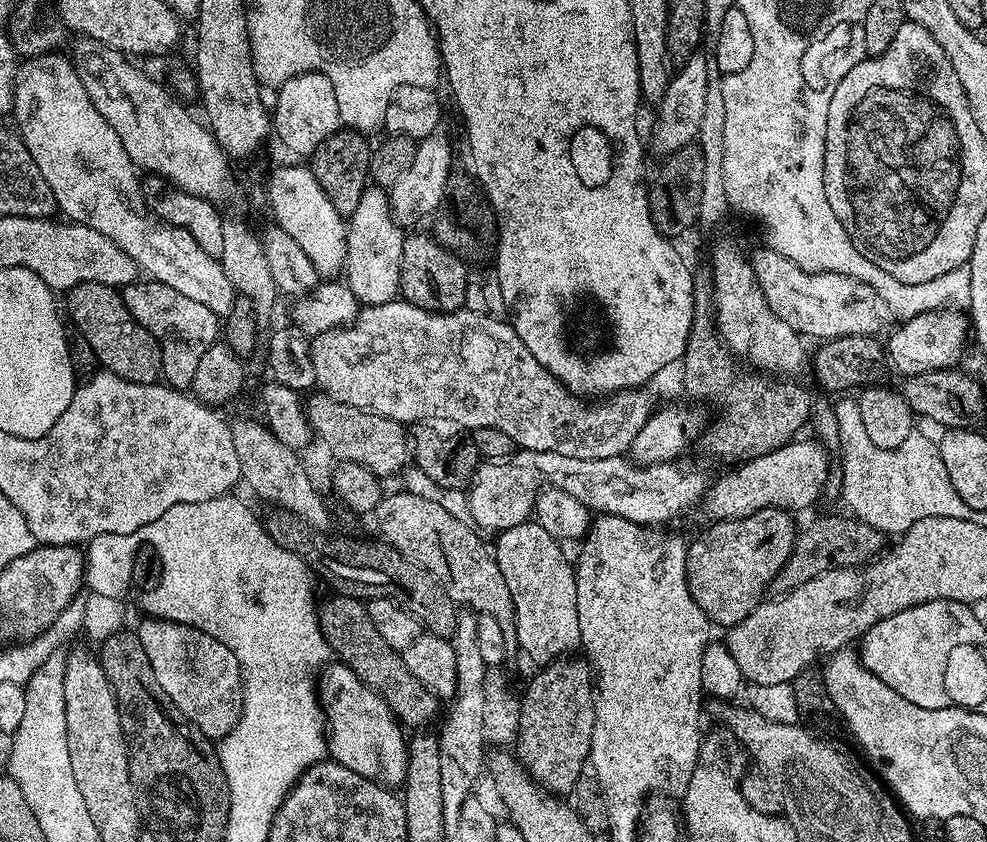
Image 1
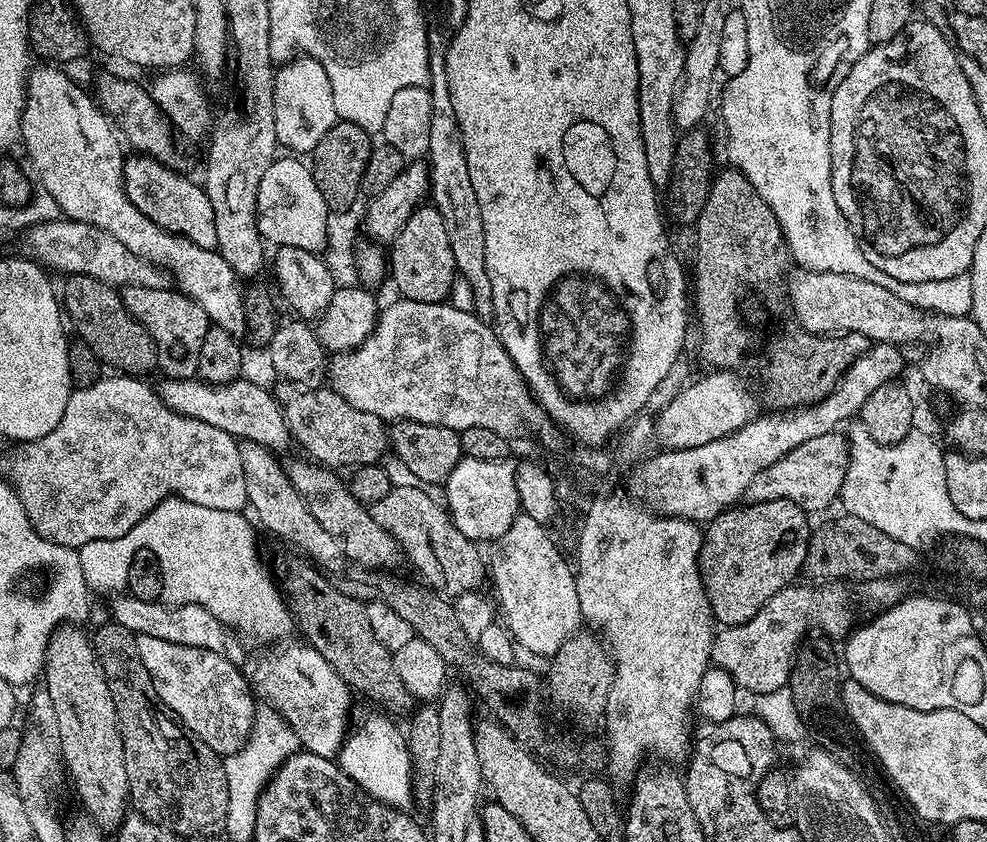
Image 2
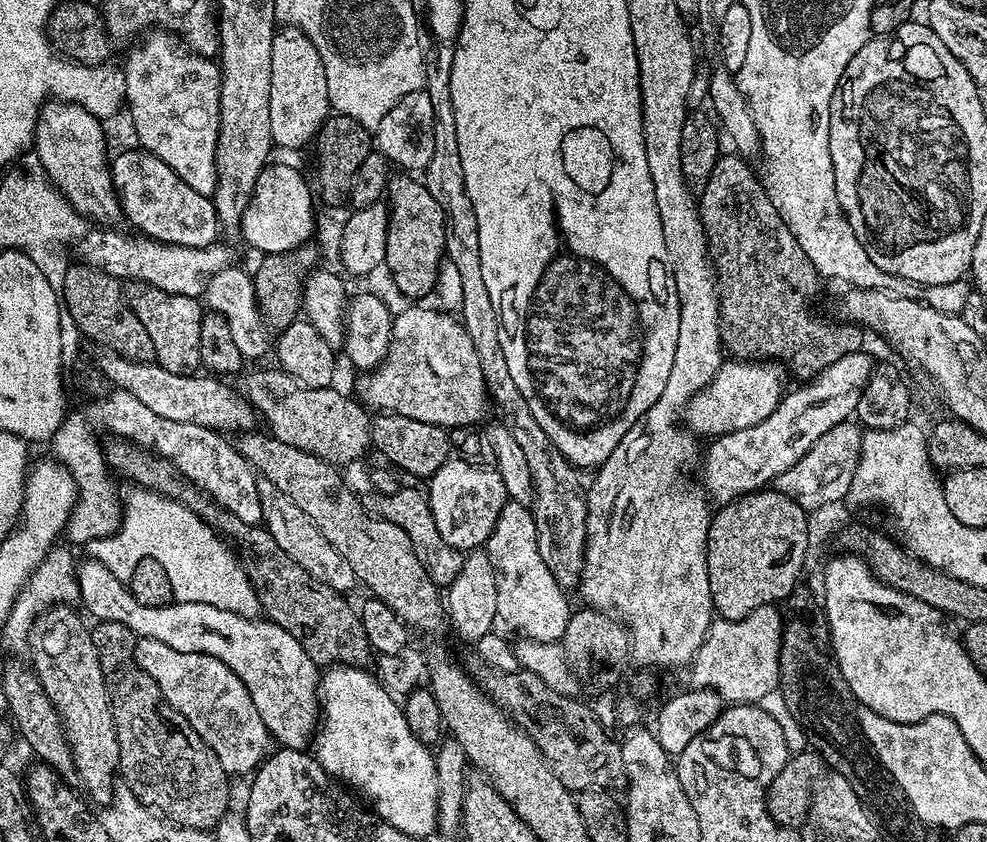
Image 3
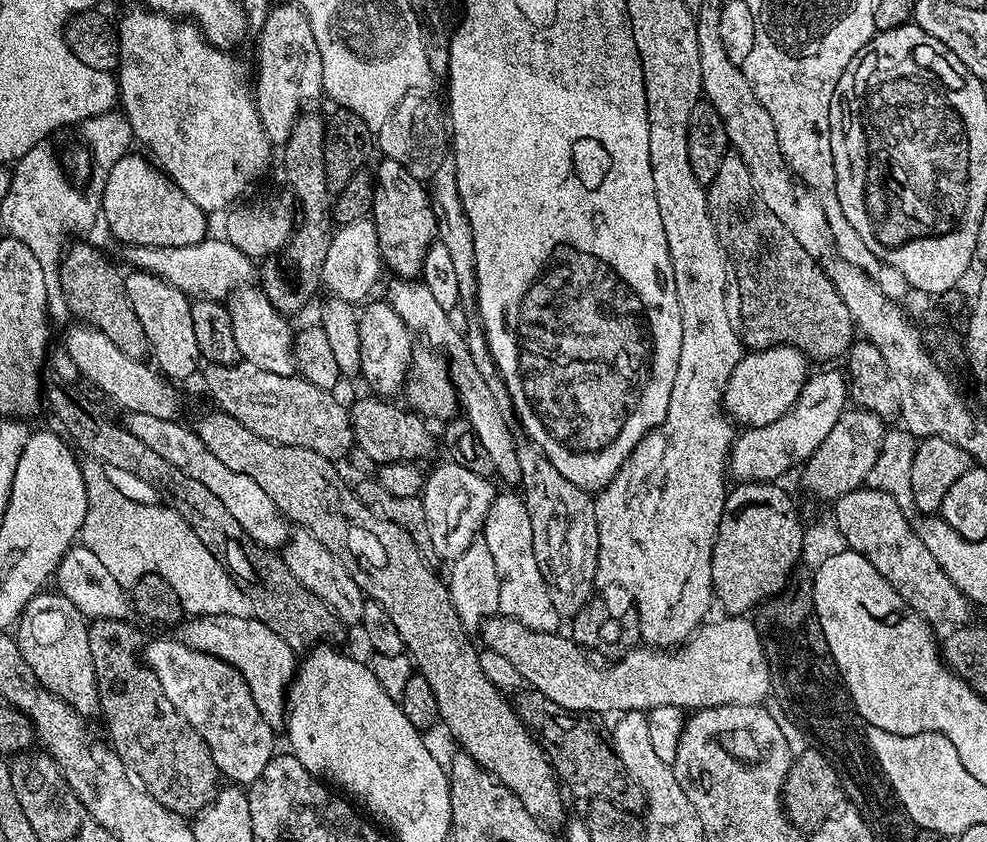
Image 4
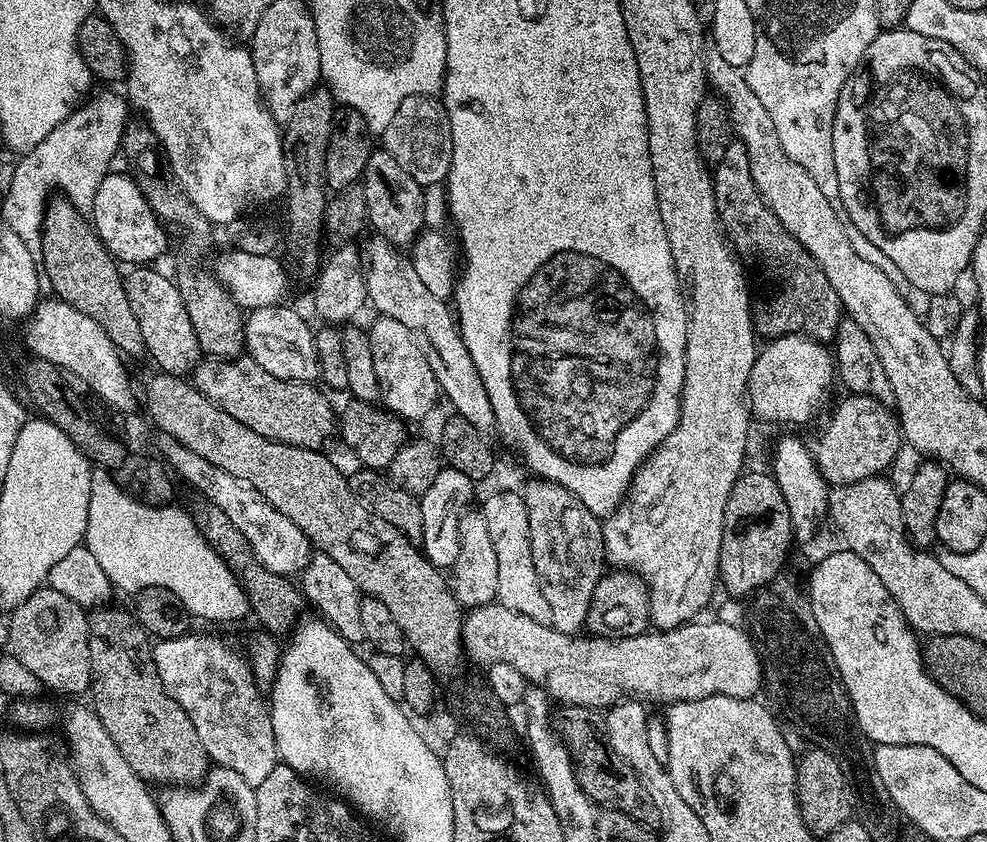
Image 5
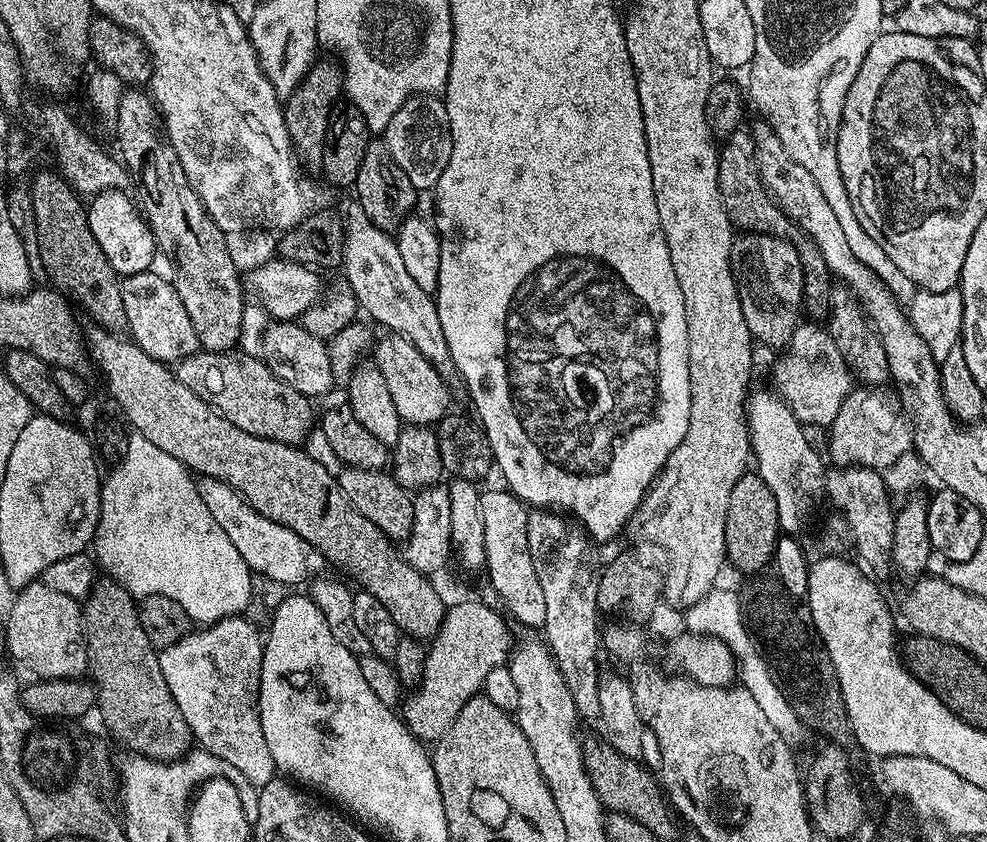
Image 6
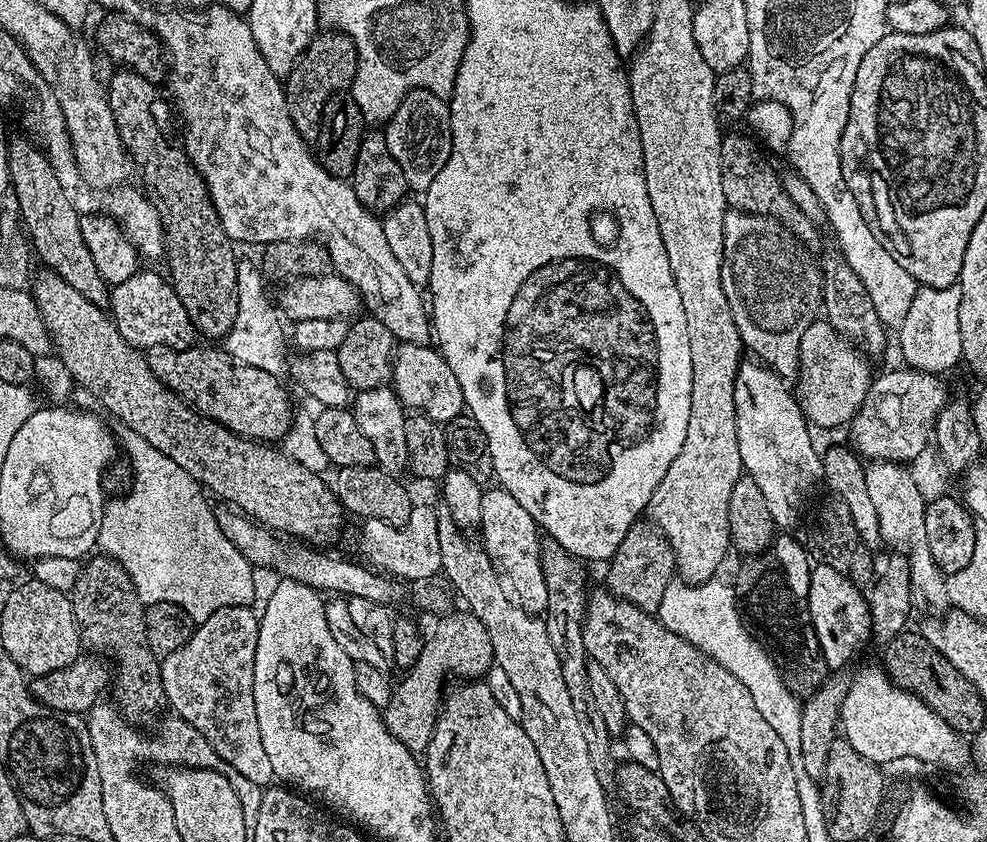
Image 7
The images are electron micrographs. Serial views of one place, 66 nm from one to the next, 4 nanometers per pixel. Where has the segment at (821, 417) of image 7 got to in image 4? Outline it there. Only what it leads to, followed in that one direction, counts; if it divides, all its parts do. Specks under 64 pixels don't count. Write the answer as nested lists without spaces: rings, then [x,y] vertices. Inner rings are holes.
[[[788,344],[767,348],[761,352],[752,350],[738,362],[730,374],[730,382],[724,391],[722,407],[737,425],[757,428],[770,422],[778,422],[794,406],[810,375],[810,361],[804,353]]]

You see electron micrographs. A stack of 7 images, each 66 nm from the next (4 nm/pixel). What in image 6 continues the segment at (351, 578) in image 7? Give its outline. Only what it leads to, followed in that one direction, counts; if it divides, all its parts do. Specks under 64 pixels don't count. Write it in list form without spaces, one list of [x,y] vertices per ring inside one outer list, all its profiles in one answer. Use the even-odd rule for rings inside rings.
[[[201,476],[195,481],[194,487],[197,496],[206,502],[206,510],[210,510],[218,526],[222,526],[226,538],[234,542],[238,554],[242,554],[246,566],[257,577],[265,576],[276,584],[307,585],[323,573],[320,571],[326,568],[326,561],[317,548],[310,546],[306,538],[294,534],[294,530],[258,514],[258,510],[251,508],[248,501],[226,482]]]

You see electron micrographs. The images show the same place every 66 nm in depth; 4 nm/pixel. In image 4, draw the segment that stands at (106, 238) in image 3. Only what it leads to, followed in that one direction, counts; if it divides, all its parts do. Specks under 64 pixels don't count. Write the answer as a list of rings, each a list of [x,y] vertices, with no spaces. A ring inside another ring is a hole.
[[[205,238],[194,246],[163,248],[162,246],[128,246],[124,256],[133,269],[149,272],[162,278],[170,286],[182,290],[189,298],[223,301],[229,294],[245,287],[254,276],[253,257],[242,254],[238,246],[230,246],[223,238]],[[253,264],[253,268],[252,268]]]

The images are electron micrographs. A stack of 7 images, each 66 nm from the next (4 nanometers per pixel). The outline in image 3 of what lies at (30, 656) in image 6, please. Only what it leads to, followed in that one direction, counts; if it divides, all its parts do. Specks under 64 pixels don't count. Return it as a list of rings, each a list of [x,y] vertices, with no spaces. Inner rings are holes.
[[[66,604],[45,609],[33,622],[27,651],[32,654],[31,671],[42,682],[64,723],[76,775],[81,781],[84,779],[85,790],[104,806],[114,791],[112,779],[117,779],[120,766],[118,734],[110,694],[102,678],[102,666],[98,666],[98,650],[92,641],[91,627],[87,623],[84,625],[85,617],[74,609]]]

